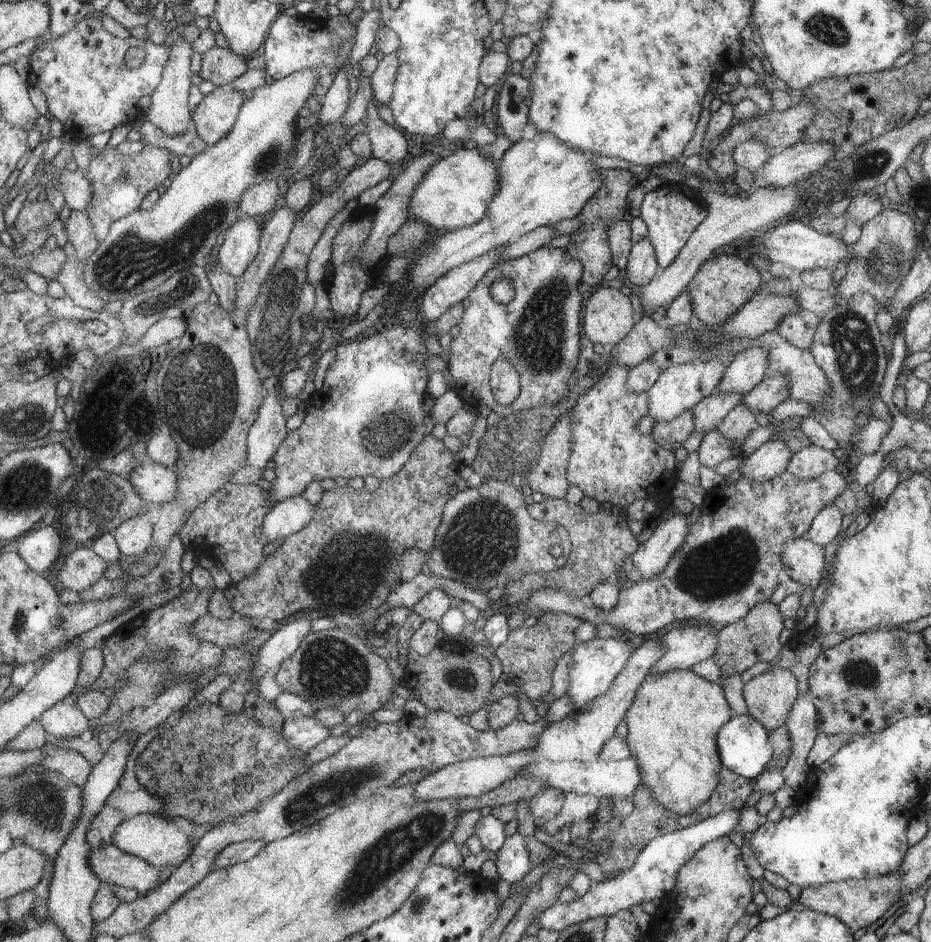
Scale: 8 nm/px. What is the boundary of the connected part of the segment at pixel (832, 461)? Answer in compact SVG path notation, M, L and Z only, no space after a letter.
M810 444L798 453L794 453L786 471L792 472L800 480L813 480L826 472L835 470L841 461L843 460L836 458L830 449Z

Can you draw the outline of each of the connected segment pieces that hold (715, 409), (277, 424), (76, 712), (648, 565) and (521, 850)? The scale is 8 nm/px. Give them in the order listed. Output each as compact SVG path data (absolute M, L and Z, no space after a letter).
M715 392L713 395L703 399L694 412L694 432L716 431L716 426L722 423L726 414L741 404L745 395L742 392Z
M274 389L262 400L260 415L249 432L248 463L246 467L264 471L268 462L280 450L289 437L287 420L282 414L282 399Z
M72 697L54 704L41 716L40 722L45 732L57 739L72 740L90 731L89 719L78 709Z
M676 514L660 522L652 536L646 542L641 542L638 551L632 555L637 580L654 578L668 566L670 558L686 539L690 526L687 517Z
M516 832L508 836L504 846L496 852L496 866L498 867L499 879L516 884L532 870L530 854L528 854L528 838Z

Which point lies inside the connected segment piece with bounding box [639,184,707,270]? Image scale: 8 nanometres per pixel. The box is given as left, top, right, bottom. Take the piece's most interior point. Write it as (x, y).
(671, 219)

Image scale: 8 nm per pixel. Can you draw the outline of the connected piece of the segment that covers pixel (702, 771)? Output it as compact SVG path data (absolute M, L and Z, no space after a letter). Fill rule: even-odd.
M691 669L666 672L666 674L649 674L649 677L641 685L641 689L637 692L636 699L633 701L632 707L625 715L626 726L628 727L628 734L626 736L626 743L630 750L631 757L638 762L642 785L648 786L652 790L657 800L661 802L670 812L674 814L684 815L694 812L696 808L700 808L702 804L708 802L710 796L717 790L718 784L721 782L722 762L721 754L717 748L717 734L730 721L730 706L724 698L724 690L718 686L718 683L706 681L704 678L698 676L697 673L692 672Z

